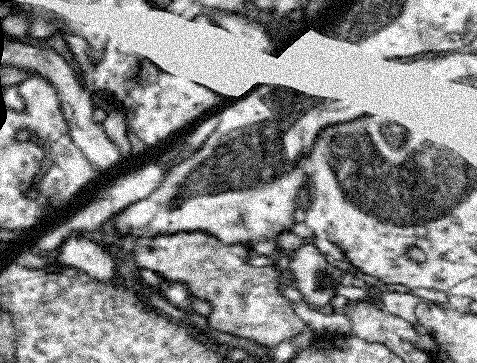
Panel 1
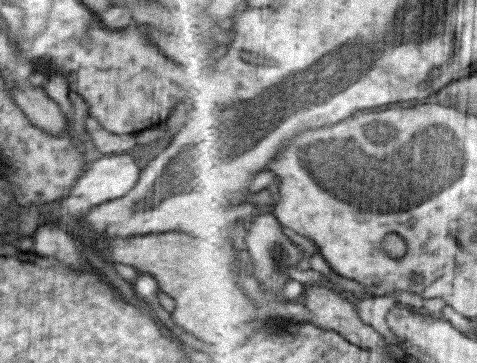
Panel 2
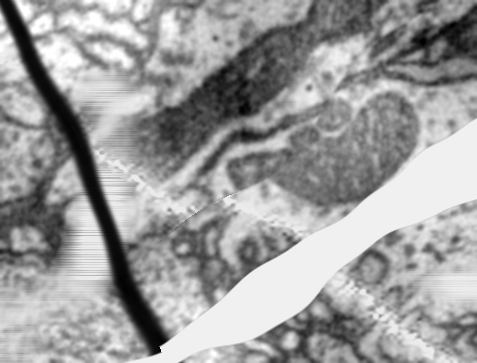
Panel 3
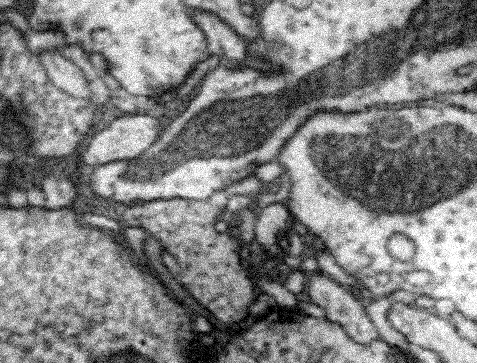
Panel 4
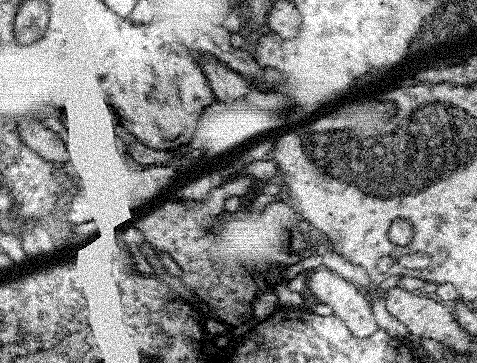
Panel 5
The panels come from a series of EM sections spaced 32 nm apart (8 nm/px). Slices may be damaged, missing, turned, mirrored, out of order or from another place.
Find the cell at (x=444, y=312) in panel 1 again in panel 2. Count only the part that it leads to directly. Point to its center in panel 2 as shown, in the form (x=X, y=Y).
(x=456, y=359)

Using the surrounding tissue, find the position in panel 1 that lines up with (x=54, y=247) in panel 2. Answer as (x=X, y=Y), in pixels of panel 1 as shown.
(x=81, y=256)

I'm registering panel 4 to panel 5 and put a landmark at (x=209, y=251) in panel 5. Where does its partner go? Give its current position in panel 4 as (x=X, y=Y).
(x=207, y=246)

